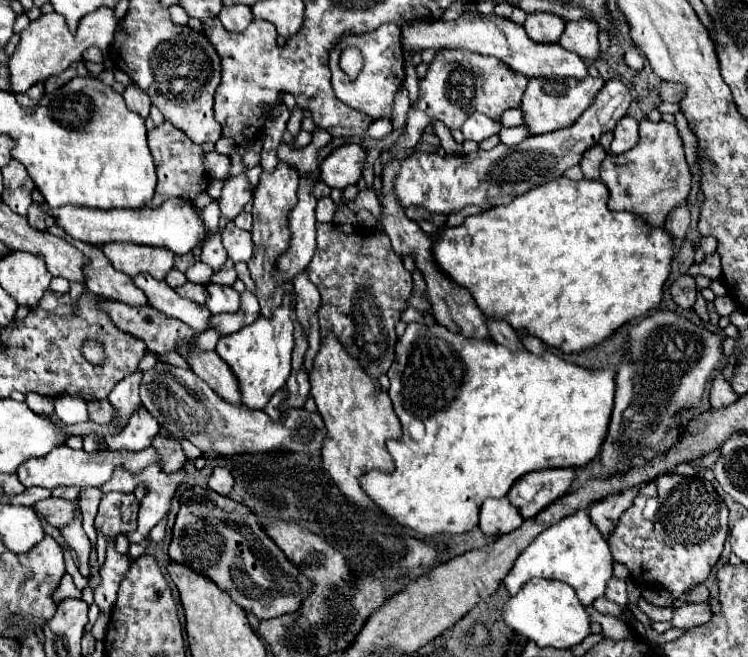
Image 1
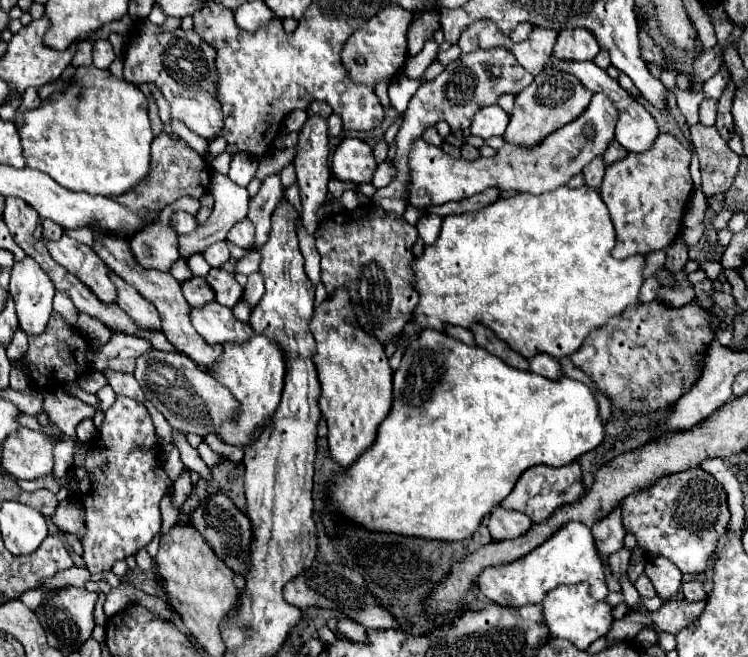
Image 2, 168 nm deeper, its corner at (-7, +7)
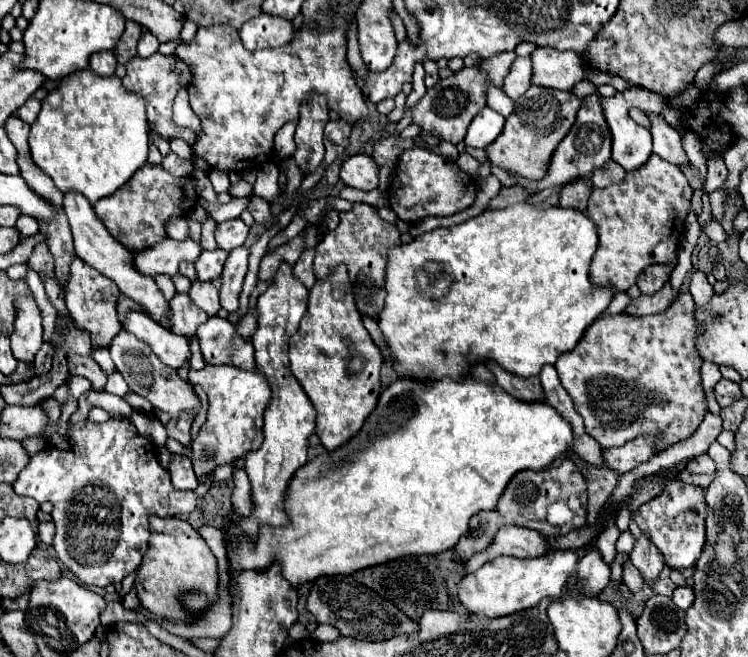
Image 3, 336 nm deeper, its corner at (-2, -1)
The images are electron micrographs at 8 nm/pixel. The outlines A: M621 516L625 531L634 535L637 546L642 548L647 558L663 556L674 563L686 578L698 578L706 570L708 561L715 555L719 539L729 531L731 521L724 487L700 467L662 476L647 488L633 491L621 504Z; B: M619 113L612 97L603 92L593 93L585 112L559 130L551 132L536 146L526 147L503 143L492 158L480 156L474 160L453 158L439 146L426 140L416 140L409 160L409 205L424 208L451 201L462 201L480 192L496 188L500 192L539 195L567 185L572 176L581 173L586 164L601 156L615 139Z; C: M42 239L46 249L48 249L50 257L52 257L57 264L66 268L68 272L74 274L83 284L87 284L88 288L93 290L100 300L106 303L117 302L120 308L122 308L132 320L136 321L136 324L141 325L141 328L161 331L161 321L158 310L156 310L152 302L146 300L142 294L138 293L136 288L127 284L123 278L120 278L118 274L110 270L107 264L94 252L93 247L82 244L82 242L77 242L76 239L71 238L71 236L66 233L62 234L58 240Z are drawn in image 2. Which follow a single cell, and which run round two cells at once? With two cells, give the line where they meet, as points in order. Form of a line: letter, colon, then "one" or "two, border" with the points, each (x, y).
A: one
B: one
C: two, border (110, 270), (108, 277), (115, 288), (116, 301)

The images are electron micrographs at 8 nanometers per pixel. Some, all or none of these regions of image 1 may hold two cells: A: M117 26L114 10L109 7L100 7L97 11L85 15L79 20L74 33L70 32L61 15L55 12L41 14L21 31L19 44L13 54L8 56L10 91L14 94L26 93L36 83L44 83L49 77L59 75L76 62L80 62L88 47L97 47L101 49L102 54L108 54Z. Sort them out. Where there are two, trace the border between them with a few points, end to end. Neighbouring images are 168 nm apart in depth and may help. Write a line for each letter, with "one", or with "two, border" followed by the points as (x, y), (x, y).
A: one

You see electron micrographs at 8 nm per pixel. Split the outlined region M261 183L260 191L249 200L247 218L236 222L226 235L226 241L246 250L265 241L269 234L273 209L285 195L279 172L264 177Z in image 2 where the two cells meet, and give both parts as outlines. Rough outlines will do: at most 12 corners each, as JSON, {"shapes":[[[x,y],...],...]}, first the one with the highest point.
{"shapes":[[[280,173],[264,177],[249,200],[255,245],[269,234],[273,209],[285,195]],[[248,217],[232,226],[226,241],[255,248],[255,227]]]}

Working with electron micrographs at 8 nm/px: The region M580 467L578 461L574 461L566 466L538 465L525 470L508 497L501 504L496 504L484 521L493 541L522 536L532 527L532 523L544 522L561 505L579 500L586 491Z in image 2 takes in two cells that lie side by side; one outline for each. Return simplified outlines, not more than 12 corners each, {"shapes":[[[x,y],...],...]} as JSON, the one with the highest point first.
{"shapes":[[[578,461],[532,466],[501,504],[544,522],[586,488]],[[496,504],[484,521],[493,541],[532,527],[524,512]]]}

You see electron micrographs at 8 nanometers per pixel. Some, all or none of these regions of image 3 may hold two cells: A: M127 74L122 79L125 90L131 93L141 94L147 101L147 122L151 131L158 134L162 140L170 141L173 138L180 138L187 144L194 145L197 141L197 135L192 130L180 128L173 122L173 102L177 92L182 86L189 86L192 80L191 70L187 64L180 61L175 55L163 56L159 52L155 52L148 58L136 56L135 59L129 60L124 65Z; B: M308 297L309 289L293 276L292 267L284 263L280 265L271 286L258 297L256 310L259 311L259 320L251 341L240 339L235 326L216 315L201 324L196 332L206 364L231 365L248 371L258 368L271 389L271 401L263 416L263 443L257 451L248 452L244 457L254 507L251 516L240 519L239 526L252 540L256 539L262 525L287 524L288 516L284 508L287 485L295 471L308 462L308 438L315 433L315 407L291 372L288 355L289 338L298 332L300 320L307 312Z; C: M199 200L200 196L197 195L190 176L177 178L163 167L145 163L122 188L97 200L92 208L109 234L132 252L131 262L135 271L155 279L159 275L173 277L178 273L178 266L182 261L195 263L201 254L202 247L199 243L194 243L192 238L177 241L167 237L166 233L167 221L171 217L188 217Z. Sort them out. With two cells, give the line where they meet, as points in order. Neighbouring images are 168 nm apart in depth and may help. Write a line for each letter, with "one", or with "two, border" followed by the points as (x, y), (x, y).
A: one
B: two, border (250, 341), (253, 347), (254, 362), (257, 367)
C: two, border (166, 237), (149, 246), (132, 253)

